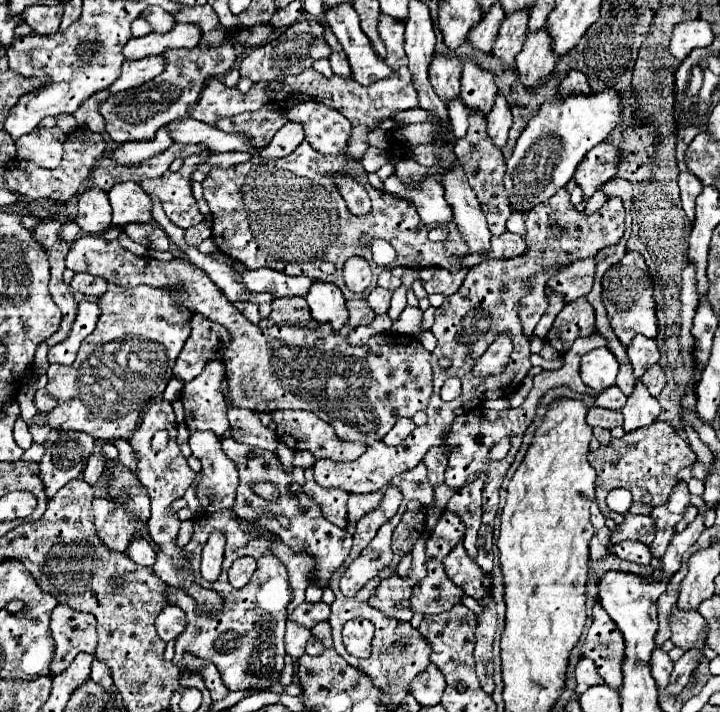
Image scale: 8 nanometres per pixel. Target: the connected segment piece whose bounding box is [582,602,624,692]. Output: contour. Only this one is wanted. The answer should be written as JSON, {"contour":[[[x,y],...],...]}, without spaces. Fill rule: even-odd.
{"contour":[[[598,602],[592,608],[592,626],[588,628],[588,634],[582,646],[582,656],[592,658],[606,686],[620,692],[624,638],[618,632],[612,618],[608,616],[608,612],[604,612],[604,608]]]}

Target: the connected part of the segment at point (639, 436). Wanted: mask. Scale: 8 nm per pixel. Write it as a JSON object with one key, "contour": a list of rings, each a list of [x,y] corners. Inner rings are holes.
{"contour":[[[654,422],[650,426],[644,426],[640,430],[626,432],[622,438],[612,438],[610,444],[588,452],[588,462],[596,470],[596,500],[600,504],[600,510],[610,516],[616,524],[624,520],[624,514],[612,512],[606,506],[606,494],[614,488],[626,488],[632,492],[634,502],[630,506],[630,514],[650,514],[652,508],[666,504],[668,496],[672,494],[674,486],[678,484],[676,472],[680,468],[692,466],[696,462],[696,454],[690,450],[688,442],[680,438],[680,434],[668,424],[668,422]],[[650,494],[652,502],[644,504],[642,496]]]}

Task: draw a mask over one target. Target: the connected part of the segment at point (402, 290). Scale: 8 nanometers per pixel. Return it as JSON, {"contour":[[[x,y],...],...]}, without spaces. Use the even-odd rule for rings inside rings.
{"contour":[[[406,272],[406,276],[402,278],[404,282],[402,282],[402,286],[398,288],[398,290],[394,290],[394,296],[392,296],[392,304],[390,304],[390,310],[388,310],[388,316],[392,318],[392,320],[396,320],[398,316],[400,316],[400,312],[406,308],[406,294],[408,294],[408,290],[410,290],[410,284],[412,284],[412,280],[416,278],[416,272]]]}

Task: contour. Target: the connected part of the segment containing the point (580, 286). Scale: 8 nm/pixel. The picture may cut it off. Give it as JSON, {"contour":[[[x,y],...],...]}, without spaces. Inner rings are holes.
{"contour":[[[594,258],[576,260],[564,272],[560,272],[554,278],[550,278],[546,282],[546,286],[550,286],[556,292],[564,294],[564,300],[570,302],[570,300],[576,300],[580,296],[586,296],[592,290],[594,274],[596,274]]]}

